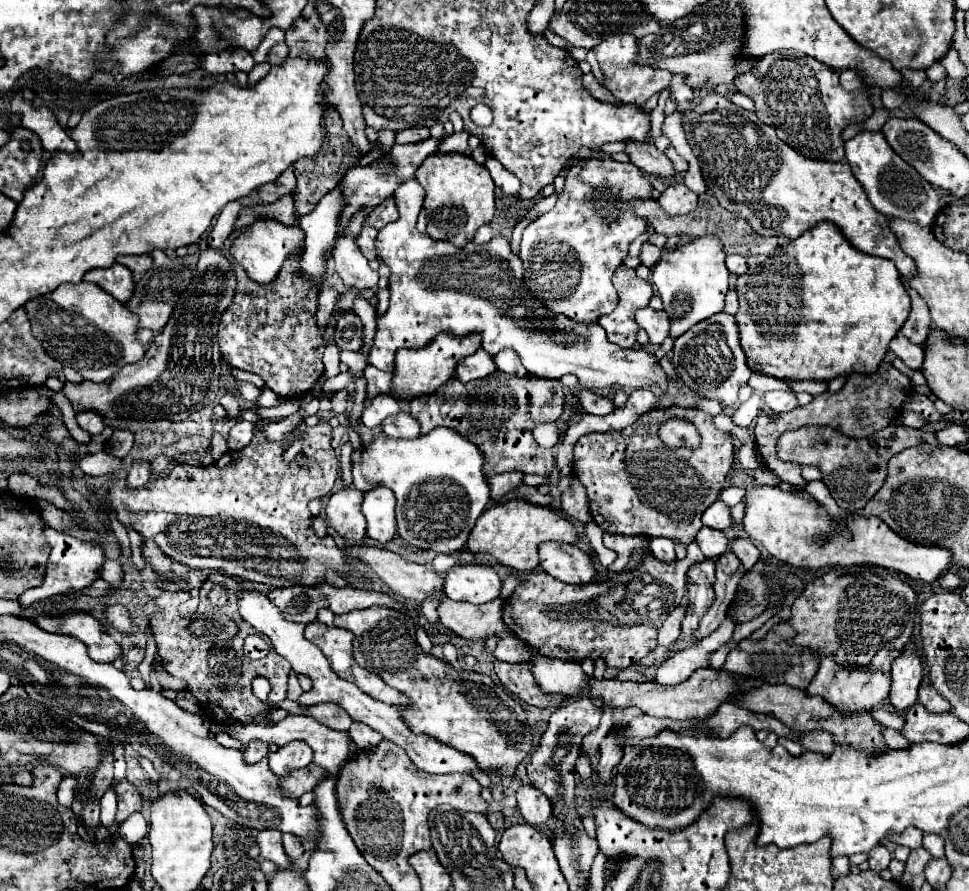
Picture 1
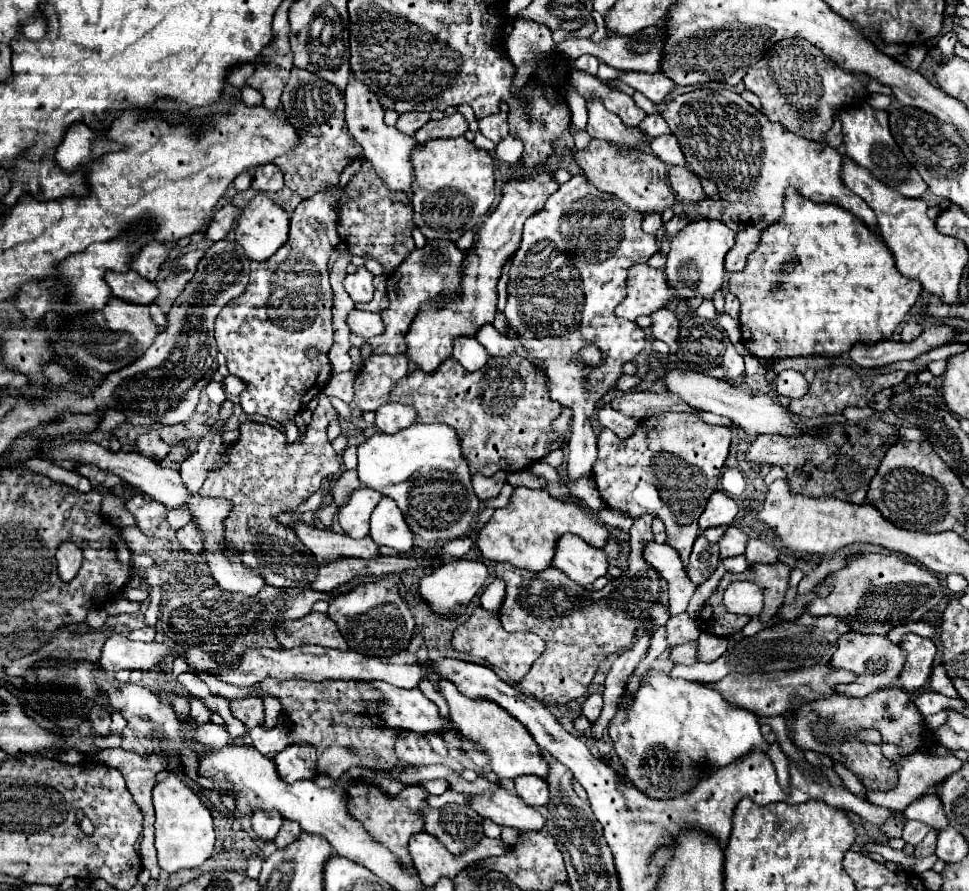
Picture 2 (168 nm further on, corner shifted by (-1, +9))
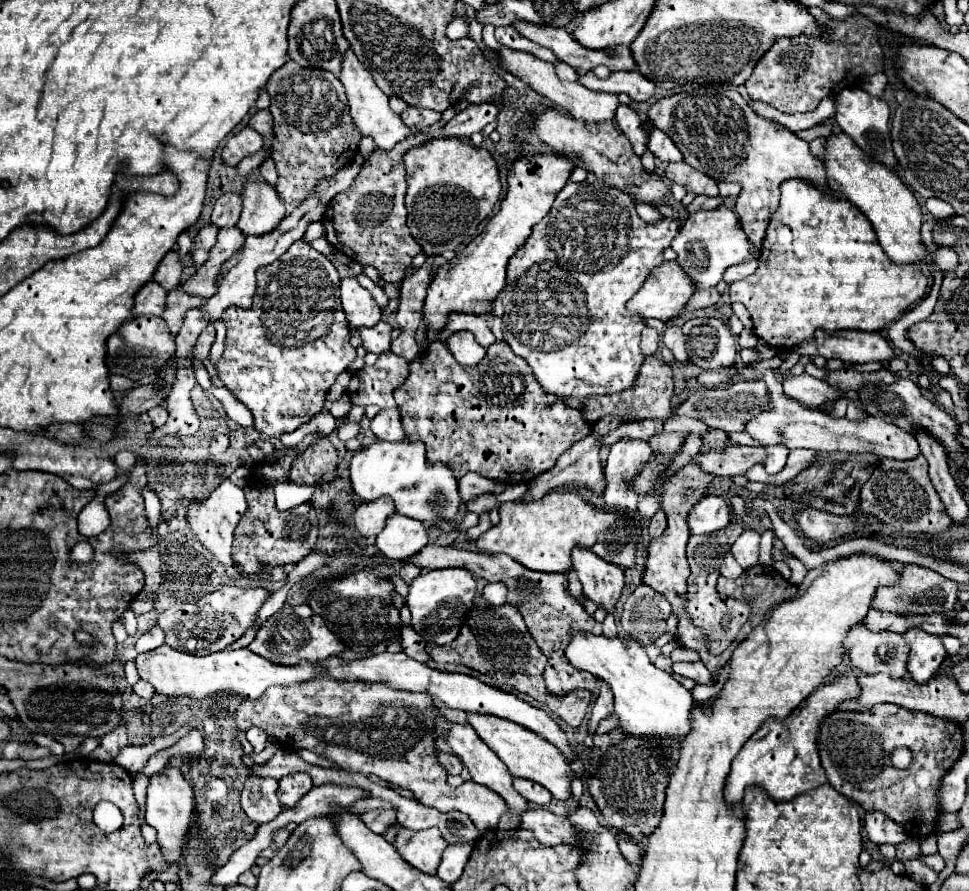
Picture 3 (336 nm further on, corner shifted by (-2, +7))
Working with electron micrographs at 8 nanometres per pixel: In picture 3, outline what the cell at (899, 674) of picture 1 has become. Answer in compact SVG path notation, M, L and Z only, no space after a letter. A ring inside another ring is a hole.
M909 629L905 633L905 643L909 643L911 647L907 663L911 679L917 683L927 683L927 679L931 679L943 663L947 655L945 647L935 635L929 635L921 629Z

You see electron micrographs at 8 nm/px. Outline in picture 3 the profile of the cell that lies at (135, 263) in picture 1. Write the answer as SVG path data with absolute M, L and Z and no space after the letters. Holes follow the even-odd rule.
M169 251L165 255L165 259L161 259L161 263L153 275L153 281L159 283L165 291L171 291L179 285L181 271L183 271L183 267L179 263L179 255L175 251Z

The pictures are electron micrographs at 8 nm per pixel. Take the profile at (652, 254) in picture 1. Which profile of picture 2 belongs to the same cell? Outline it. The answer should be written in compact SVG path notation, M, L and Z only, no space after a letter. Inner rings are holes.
M650 211L650 213L644 213L642 229L644 229L646 233L656 233L660 225L662 225L662 213L660 213L660 211Z

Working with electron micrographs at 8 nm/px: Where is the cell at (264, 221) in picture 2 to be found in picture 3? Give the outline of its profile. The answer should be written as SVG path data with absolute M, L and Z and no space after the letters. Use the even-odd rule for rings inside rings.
M249 181L243 195L243 211L237 227L245 235L267 235L285 217L285 205L273 185L265 181Z

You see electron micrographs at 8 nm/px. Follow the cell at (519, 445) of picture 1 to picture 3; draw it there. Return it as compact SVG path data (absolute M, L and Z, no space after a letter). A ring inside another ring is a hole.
M435 341L409 363L409 377L393 391L393 397L401 413L405 437L409 441L421 439L427 447L427 459L431 463L441 461L449 465L459 477L475 471L493 481L529 483L543 471L551 469L573 441L583 439L591 431L591 425L577 409L565 407L559 397L541 389L527 361L515 355L505 341L493 343L487 349L485 359L475 367L461 367L447 351L447 345Z

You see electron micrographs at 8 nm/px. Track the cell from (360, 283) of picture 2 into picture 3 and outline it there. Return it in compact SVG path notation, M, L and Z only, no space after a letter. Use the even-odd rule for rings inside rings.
M341 279L341 305L351 327L373 327L381 321L381 307L357 279Z

